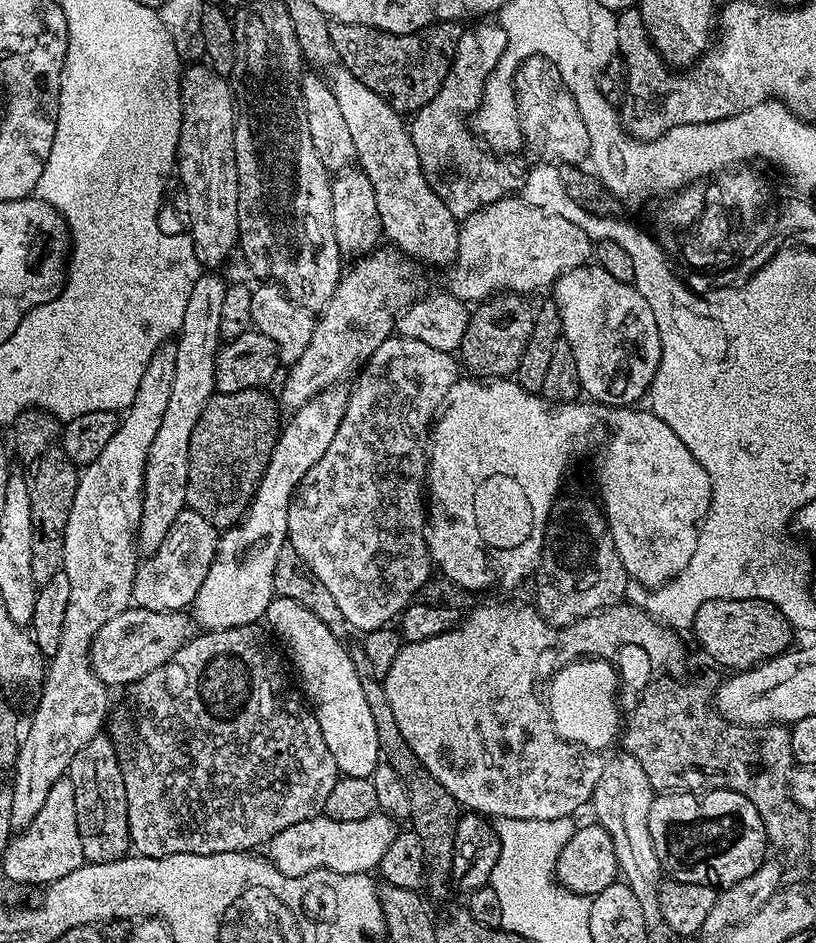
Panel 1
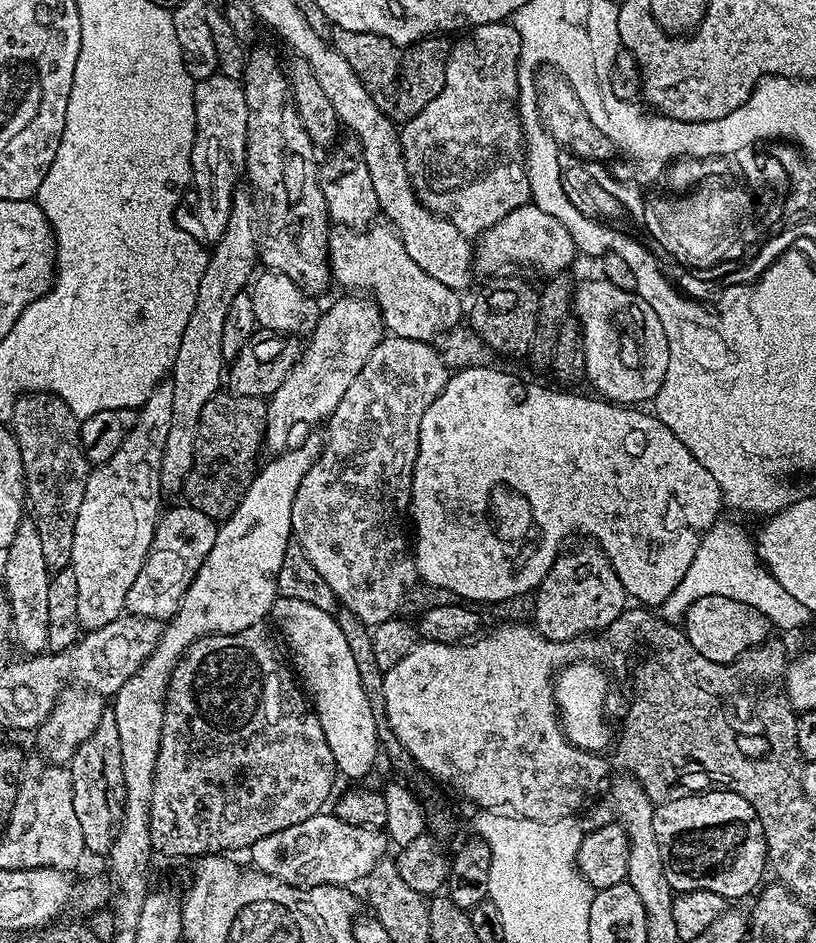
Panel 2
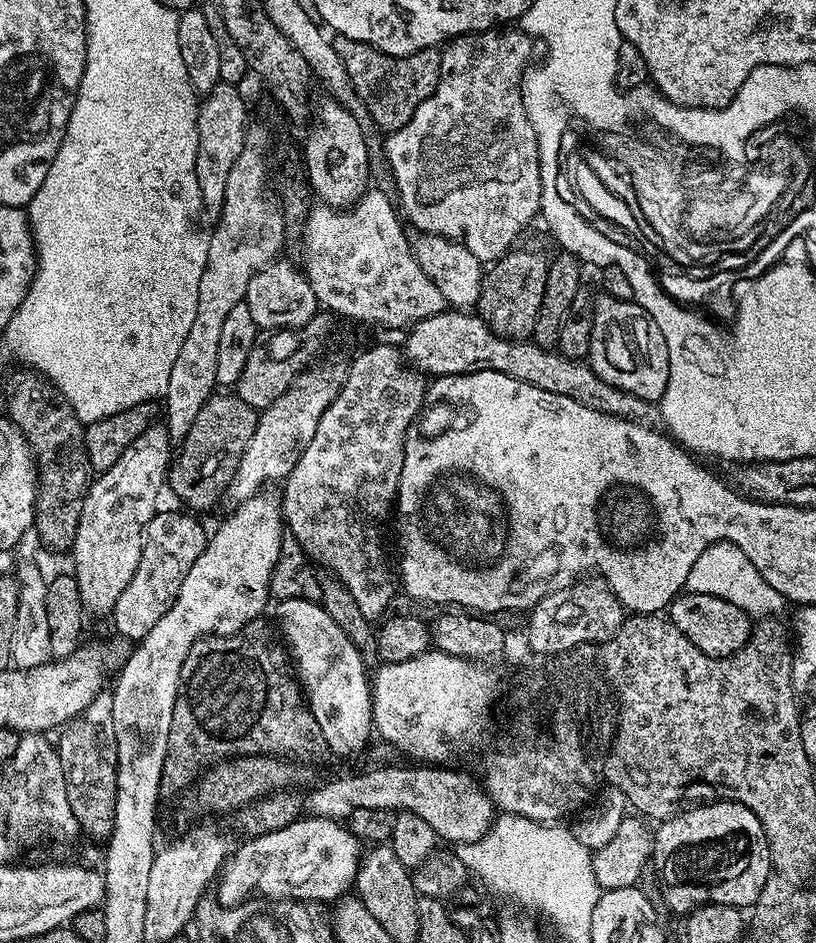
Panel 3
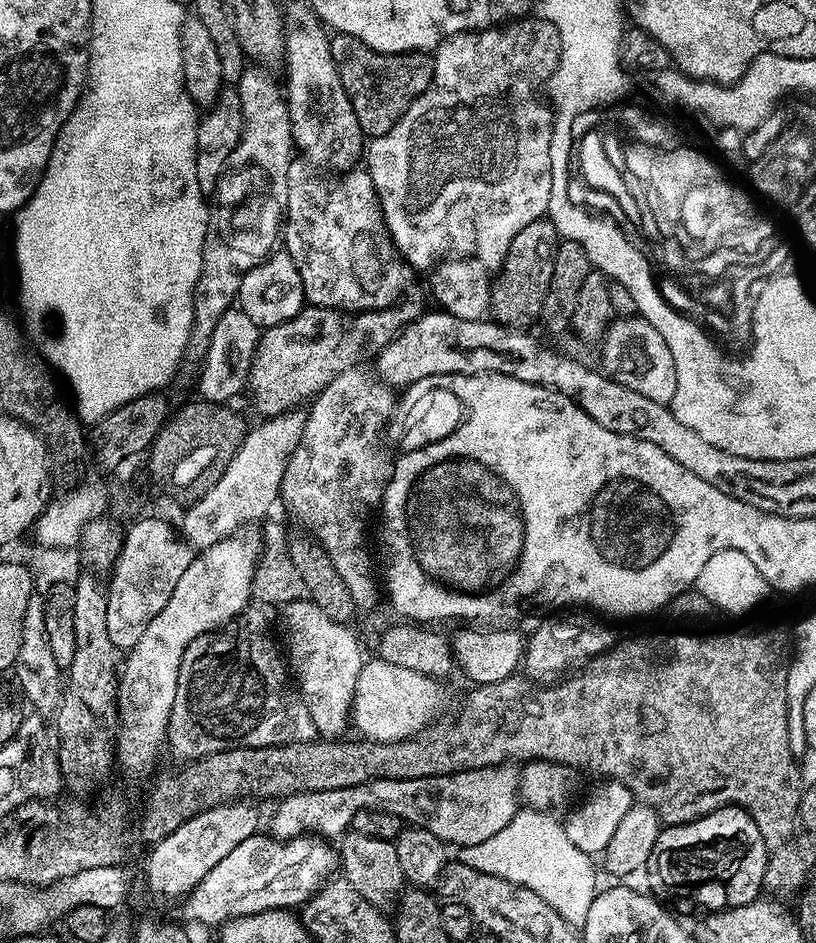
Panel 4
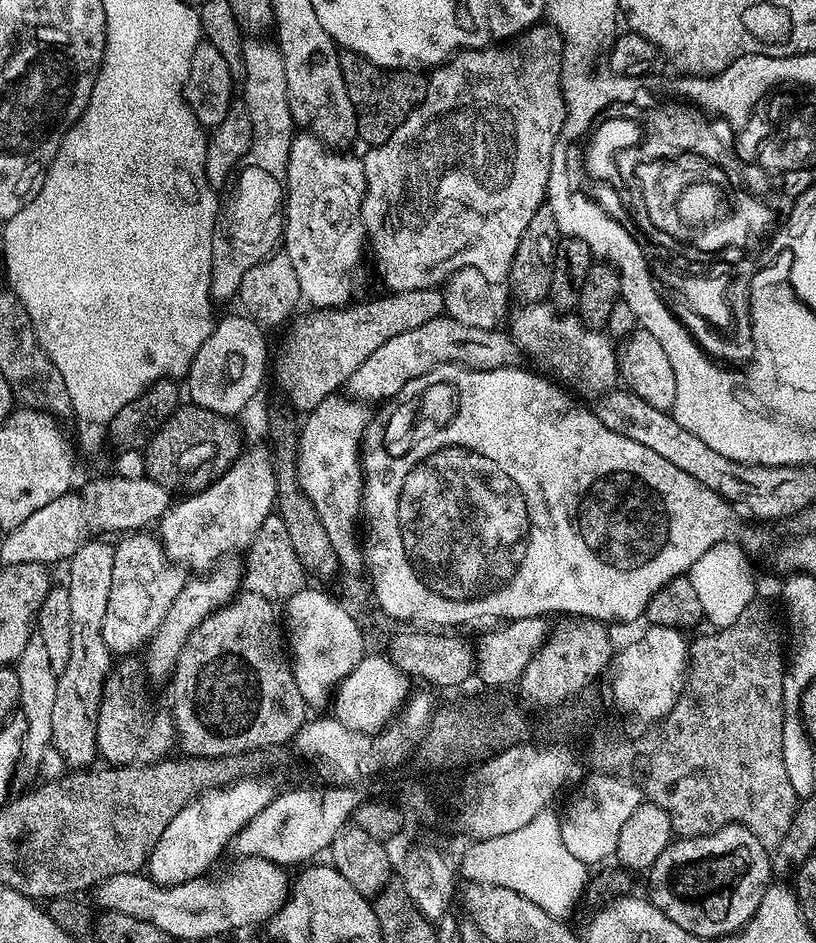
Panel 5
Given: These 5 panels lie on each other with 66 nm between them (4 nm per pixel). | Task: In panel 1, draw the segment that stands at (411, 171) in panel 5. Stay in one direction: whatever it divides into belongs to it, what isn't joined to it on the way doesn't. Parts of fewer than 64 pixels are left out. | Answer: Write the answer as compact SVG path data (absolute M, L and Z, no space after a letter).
M488 22L477 23L480 24L477 28L469 27L464 32L446 82L435 98L415 113L413 120L416 121L410 124L412 140L420 151L420 158L425 165L432 167L433 164L436 167L444 183L442 195L457 218L467 218L487 204L505 199L512 188L512 176L507 166L499 160L501 157L485 147L481 137L469 125L469 129L464 125L464 112L472 114L479 108L484 98L484 84L508 48L508 31L499 23L484 23Z

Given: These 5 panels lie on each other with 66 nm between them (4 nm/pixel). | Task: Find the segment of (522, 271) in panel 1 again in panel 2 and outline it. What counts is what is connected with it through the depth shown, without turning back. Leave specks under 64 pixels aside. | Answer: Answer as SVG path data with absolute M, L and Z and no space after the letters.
M532 202L518 210L510 210L506 218L481 232L474 244L474 268L477 273L496 274L507 269L504 268L507 264L521 264L524 268L537 268L543 274L555 274L571 269L575 256L578 256L578 249L570 231Z

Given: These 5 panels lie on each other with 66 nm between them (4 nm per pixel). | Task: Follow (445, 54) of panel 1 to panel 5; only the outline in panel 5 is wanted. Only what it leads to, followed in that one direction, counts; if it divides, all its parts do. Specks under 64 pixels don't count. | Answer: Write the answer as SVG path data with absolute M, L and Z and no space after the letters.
M340 52L342 78L346 82L346 94L354 102L356 111L356 136L365 140L365 145L385 144L402 126L402 122L424 101L428 89L425 73L420 70L393 70L380 68L356 52Z

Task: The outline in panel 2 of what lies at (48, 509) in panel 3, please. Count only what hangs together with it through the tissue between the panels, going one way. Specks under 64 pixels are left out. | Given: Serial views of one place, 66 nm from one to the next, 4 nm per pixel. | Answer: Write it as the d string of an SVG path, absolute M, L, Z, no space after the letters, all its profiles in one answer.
M25 392L14 402L14 410L10 427L20 447L20 457L24 467L24 491L26 493L26 508L30 519L36 524L38 537L41 538L40 555L45 563L59 570L72 563L74 550L74 522L78 518L78 506L82 506L82 494L86 490L86 482L90 465L80 447L80 421L52 392Z

